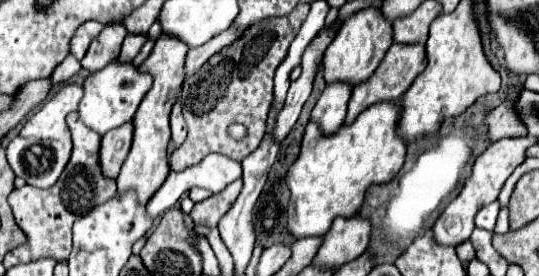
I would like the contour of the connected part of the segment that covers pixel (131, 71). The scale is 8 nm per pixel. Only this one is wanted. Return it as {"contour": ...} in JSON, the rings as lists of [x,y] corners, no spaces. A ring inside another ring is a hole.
{"contour":[[[114,58],[102,70],[88,74],[88,78],[84,80],[82,86],[84,96],[78,106],[78,116],[88,128],[96,130],[98,134],[106,134],[108,130],[128,122],[136,114],[150,86],[152,86],[152,76],[148,76],[148,72],[142,72],[140,66],[136,66],[132,60],[122,62],[120,58]]]}

